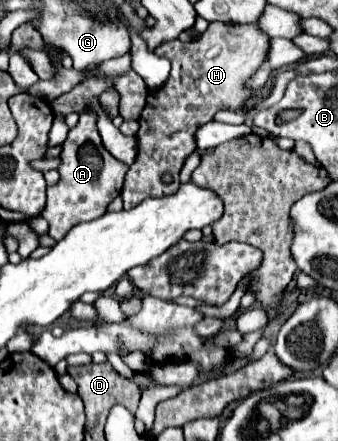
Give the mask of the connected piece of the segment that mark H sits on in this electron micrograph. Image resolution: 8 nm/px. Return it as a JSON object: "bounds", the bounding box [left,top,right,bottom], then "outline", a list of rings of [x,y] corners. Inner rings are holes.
{"bounds":[122,22,268,210],"outline":[[[214,22],[196,42],[162,42],[154,52],[166,56],[172,62],[168,82],[148,92],[146,108],[140,114],[138,142],[140,152],[136,162],[126,172],[122,200],[124,208],[130,210],[138,202],[152,196],[174,194],[180,186],[178,172],[188,154],[194,152],[194,132],[198,126],[212,120],[216,110],[240,110],[244,100],[250,96],[246,80],[260,68],[268,52],[268,36],[264,36],[256,24],[222,24]],[[170,172],[174,182],[164,184],[162,174]]]}

